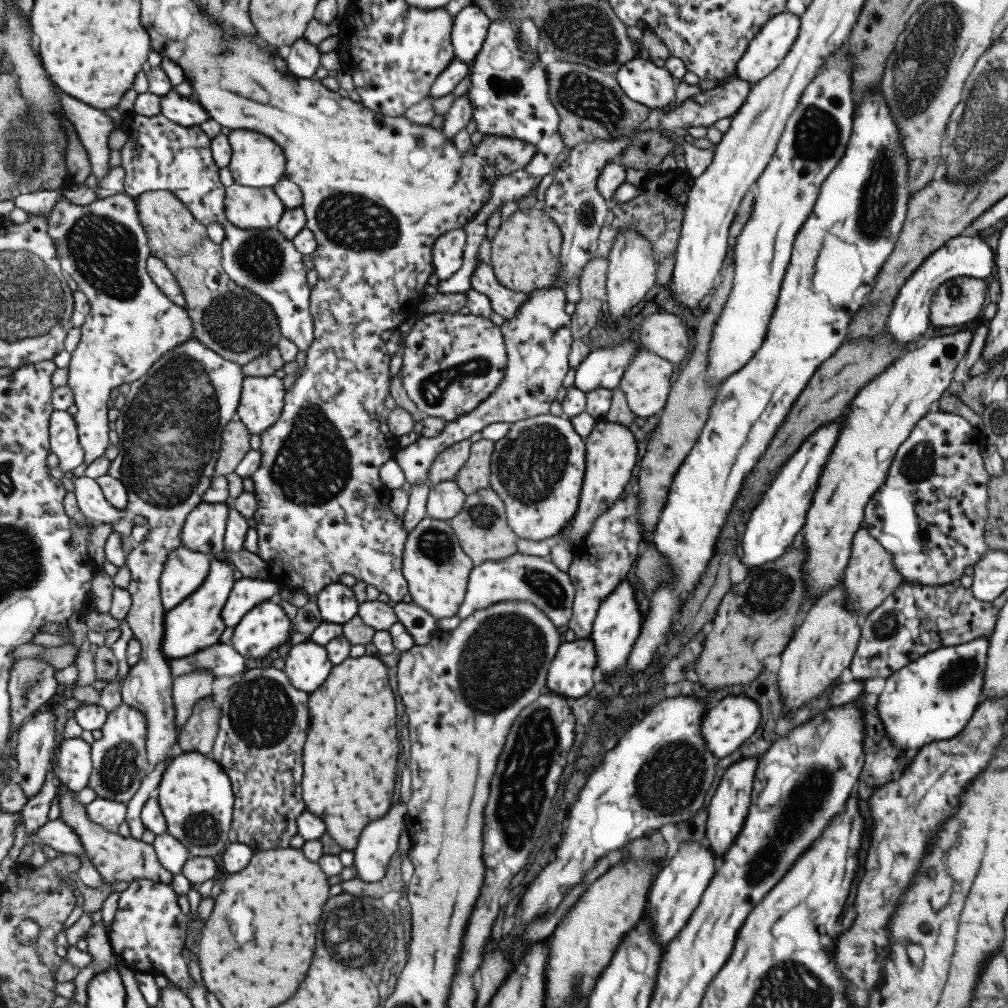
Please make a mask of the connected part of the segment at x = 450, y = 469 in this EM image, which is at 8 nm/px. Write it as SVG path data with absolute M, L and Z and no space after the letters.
M469 439L460 440L442 451L435 457L427 475L432 485L441 481L451 481L457 471L465 464L470 451Z

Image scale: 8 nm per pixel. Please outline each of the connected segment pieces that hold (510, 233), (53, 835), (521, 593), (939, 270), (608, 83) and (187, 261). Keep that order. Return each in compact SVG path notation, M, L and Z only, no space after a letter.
M517 209L501 222L491 238L489 265L499 284L527 295L537 288L548 288L556 284L560 271L561 243L560 230L542 209Z
M61 818L50 820L45 826L29 836L28 840L29 844L31 842L46 844L58 853L70 855L85 853L79 833L75 832L75 829Z
M515 553L496 560L483 561L473 566L469 572L466 591L462 603L457 608L457 617L466 618L473 610L487 608L502 600L526 600L541 612L560 630L572 613L574 588L567 578L566 572L557 570L556 566L546 558Z
M964 233L954 236L934 250L930 256L926 256L925 260L905 279L886 316L885 330L892 336L892 342L912 348L922 341L921 336L929 324L930 297L943 281L956 276L983 279L993 272L993 266L993 252L977 234Z
M560 61L547 64L545 69L547 69L547 99L557 111L558 133L565 147L571 148L580 142L589 142L593 139L608 139L619 135L635 134L639 127L645 125L647 112L653 110L630 100L621 91L613 75L601 73L581 64Z
M147 191L140 194L136 201L152 255L166 262L185 293L186 310L194 321L195 338L227 360L242 366L277 347L283 336L273 305L238 284L221 288L213 284L217 278L221 278L223 284L226 270L222 266L222 243L216 244L209 239L207 225L197 220L173 191Z

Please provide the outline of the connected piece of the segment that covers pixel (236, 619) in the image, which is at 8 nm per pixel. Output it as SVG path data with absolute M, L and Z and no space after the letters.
M243 576L234 585L234 591L223 609L226 625L236 627L250 610L262 602L274 600L280 590L281 586L273 580L263 581Z

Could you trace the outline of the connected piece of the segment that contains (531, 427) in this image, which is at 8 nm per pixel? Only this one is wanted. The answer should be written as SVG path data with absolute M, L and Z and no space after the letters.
M547 413L510 423L507 434L494 442L488 483L489 488L503 500L507 527L517 539L552 541L557 539L559 532L567 529L577 511L583 475L583 439L572 429L567 417Z

